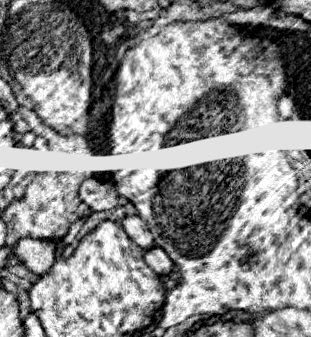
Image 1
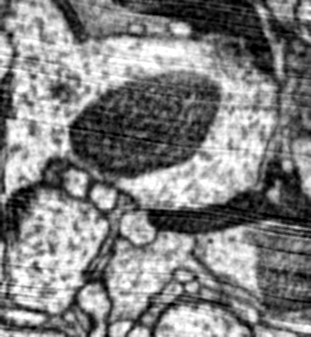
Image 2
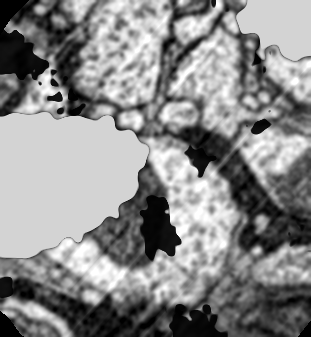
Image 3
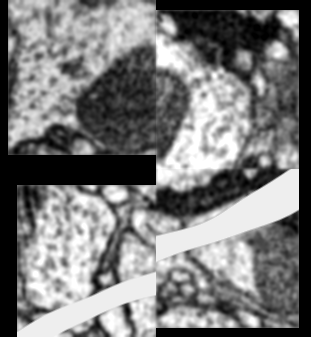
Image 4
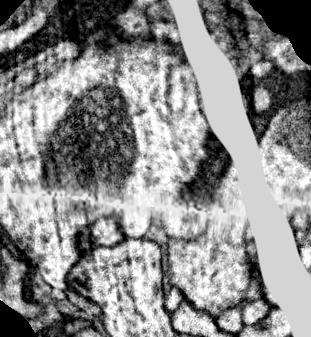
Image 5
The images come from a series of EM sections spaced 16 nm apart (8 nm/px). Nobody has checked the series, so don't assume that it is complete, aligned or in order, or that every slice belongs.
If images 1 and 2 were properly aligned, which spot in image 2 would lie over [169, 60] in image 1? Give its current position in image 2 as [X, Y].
[248, 134]

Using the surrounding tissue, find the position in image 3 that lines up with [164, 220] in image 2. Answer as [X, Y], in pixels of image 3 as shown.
[194, 134]

